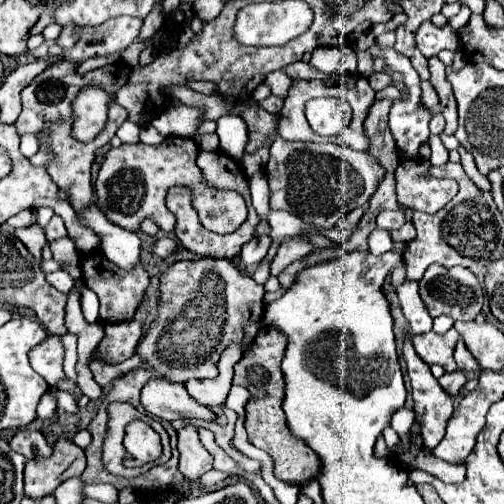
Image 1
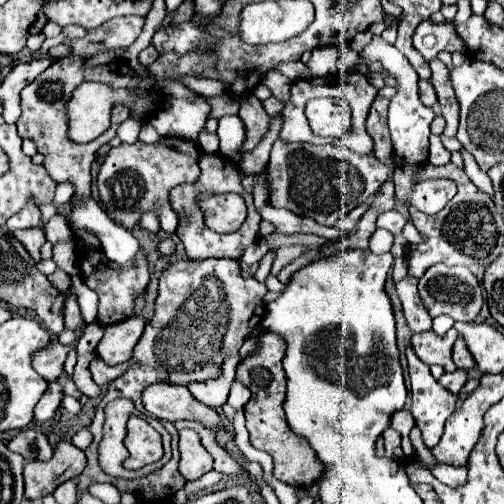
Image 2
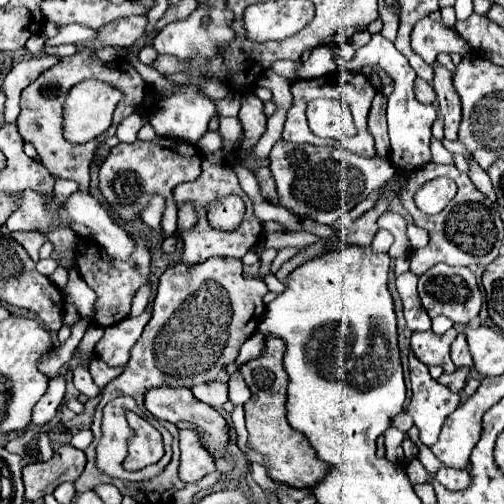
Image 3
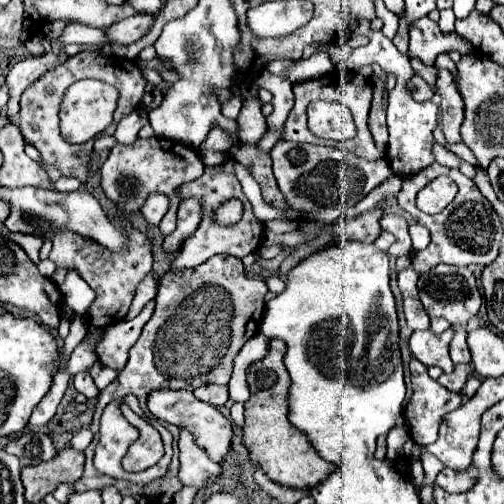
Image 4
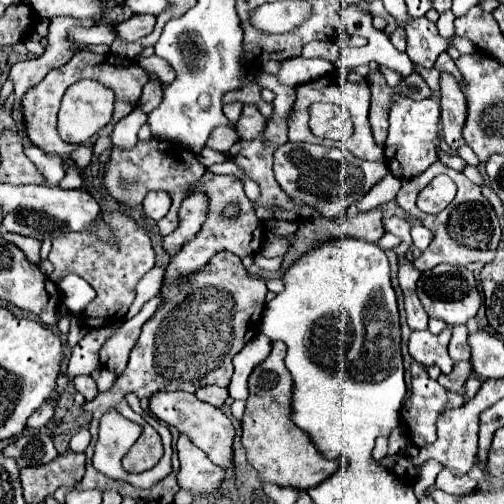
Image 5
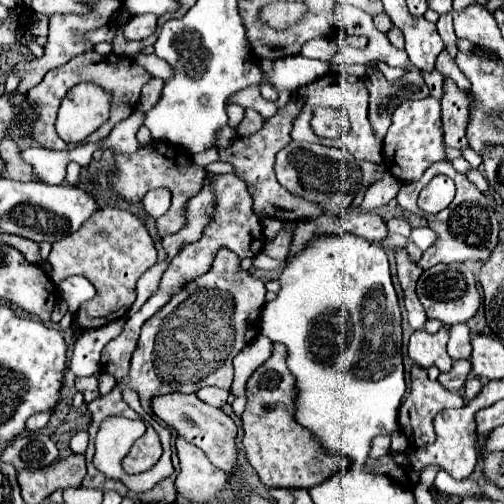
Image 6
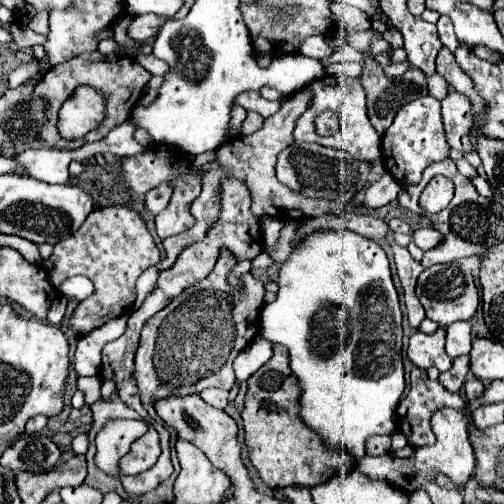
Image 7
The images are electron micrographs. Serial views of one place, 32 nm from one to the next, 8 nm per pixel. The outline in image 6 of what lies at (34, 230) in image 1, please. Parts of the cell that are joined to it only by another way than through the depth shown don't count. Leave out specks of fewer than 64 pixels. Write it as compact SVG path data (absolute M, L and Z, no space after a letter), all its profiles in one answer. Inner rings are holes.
M6 234L6 238L2 240L6 244L12 244L14 248L18 248L28 262L34 262L34 264L42 264L42 258L40 258L40 250L38 250L38 242L34 240L28 240L28 238L20 238L20 236L14 236L14 234Z

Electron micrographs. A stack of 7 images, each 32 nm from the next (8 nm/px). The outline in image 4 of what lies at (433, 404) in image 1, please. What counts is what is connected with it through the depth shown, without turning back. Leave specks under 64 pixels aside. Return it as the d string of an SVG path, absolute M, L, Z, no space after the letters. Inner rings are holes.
M414 358L410 360L410 374L412 374L412 392L414 394L412 394L410 402L408 402L408 406L404 408L404 414L410 418L410 430L412 430L414 442L420 444L420 446L428 446L438 438L441 418L460 406L462 396L456 394L456 392L450 392L448 388L444 388L436 380L432 380L428 376L428 368L422 362L414 360Z

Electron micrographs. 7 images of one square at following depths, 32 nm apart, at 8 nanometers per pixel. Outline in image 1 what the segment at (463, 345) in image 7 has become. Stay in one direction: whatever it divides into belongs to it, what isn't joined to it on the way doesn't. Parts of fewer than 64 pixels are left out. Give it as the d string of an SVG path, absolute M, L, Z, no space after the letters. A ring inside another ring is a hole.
M462 340L456 344L454 360L456 360L458 368L460 368L460 370L464 370L464 372L480 372L480 364L478 364L478 362L476 362L476 358L468 352L468 348L464 346L464 342L462 342Z

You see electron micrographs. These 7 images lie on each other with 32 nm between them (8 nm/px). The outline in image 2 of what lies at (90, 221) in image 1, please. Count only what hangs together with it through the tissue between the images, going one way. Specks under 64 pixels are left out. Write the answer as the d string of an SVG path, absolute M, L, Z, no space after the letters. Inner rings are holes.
M92 198L72 200L70 204L72 204L72 224L76 224L76 228L94 232L100 238L100 246L110 262L124 266L136 258L140 250L138 238L130 230L110 220L96 200Z

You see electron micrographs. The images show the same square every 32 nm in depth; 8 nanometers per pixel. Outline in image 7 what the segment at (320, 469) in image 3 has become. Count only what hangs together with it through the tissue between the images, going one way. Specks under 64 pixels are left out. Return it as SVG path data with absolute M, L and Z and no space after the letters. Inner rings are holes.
M274 344L272 358L258 368L248 380L246 406L242 410L246 448L252 466L258 470L262 482L270 488L304 486L312 488L330 480L332 476L345 475L356 465L348 454L340 454L324 446L324 442L300 422L298 418L300 386L288 366L288 350Z

